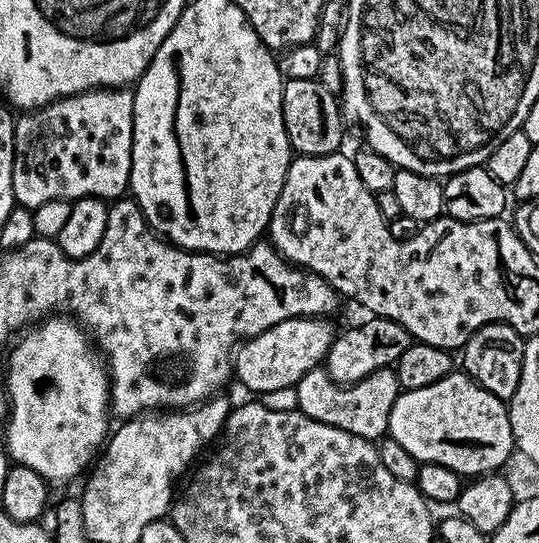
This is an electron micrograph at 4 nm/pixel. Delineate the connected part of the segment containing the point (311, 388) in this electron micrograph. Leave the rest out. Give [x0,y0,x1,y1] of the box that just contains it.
[294,366,401,441]

